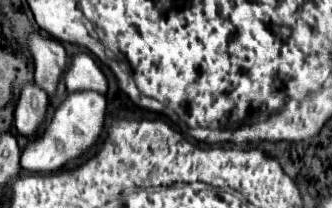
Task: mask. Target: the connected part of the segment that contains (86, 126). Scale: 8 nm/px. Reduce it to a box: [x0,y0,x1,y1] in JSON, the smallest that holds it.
[20,90,106,172]

